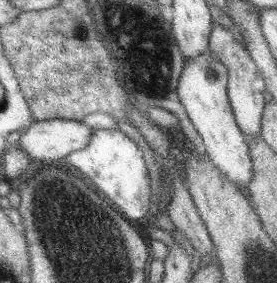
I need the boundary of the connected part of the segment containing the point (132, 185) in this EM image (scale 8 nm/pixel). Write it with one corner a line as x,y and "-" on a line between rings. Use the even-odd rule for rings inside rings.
93,129
87,147
71,153
63,159
65,165
79,169
87,175
101,193
105,193
127,219
139,221
149,217
154,210
151,200
151,186
149,185
149,171
143,158
141,148
120,129

